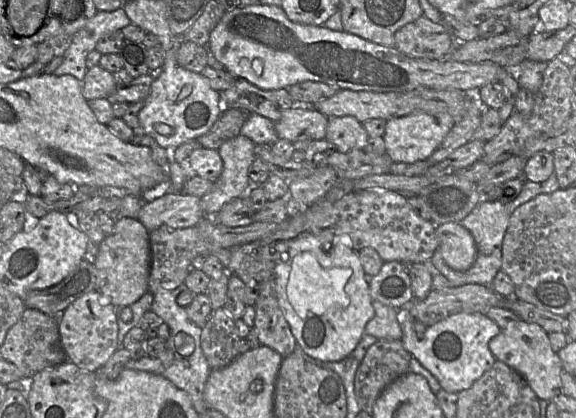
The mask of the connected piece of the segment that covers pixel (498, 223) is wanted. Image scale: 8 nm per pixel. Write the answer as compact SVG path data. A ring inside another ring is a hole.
M553 172L547 180L542 182L524 180L522 191L514 201L489 201L484 200L482 197L480 202L477 203L473 210L460 222L462 226L470 231L475 240L477 246L477 256L474 264L466 271L454 270L445 262L438 247L430 261L428 261L428 265L430 269L432 269L432 274L434 271L442 273L451 281L453 287L458 287L465 284L490 286L496 274L501 270L503 239L513 212L520 205L532 200L536 196L540 194L548 194L558 189L560 189L560 185L555 173Z

